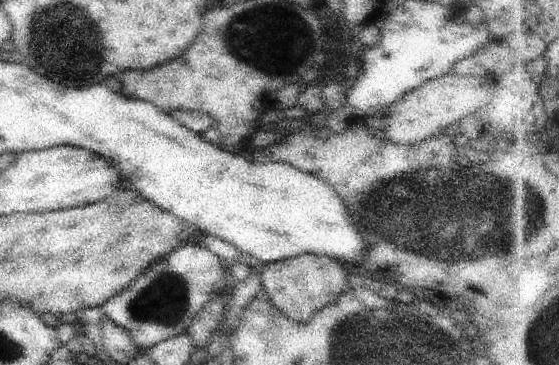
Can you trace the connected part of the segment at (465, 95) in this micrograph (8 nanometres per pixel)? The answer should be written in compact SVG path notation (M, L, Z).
M446 74L424 82L394 104L387 106L379 116L385 125L382 132L393 143L419 143L431 136L440 135L452 124L461 124L462 118L474 114L484 104L484 86L478 76Z

